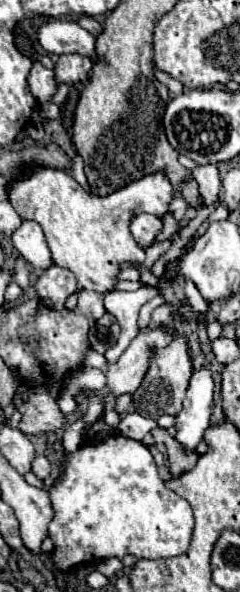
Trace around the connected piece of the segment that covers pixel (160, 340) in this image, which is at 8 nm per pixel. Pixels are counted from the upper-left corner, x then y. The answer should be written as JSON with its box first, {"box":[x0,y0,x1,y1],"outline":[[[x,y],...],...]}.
{"box":[85,326,171,396],"outline":[[[149,326],[133,338],[131,346],[121,354],[121,358],[115,364],[107,364],[103,354],[89,350],[85,366],[103,370],[103,374],[107,376],[107,386],[113,396],[133,394],[139,388],[139,384],[149,368],[153,350],[157,346],[163,348],[169,342],[171,342],[171,336],[165,334],[165,326]]]}

